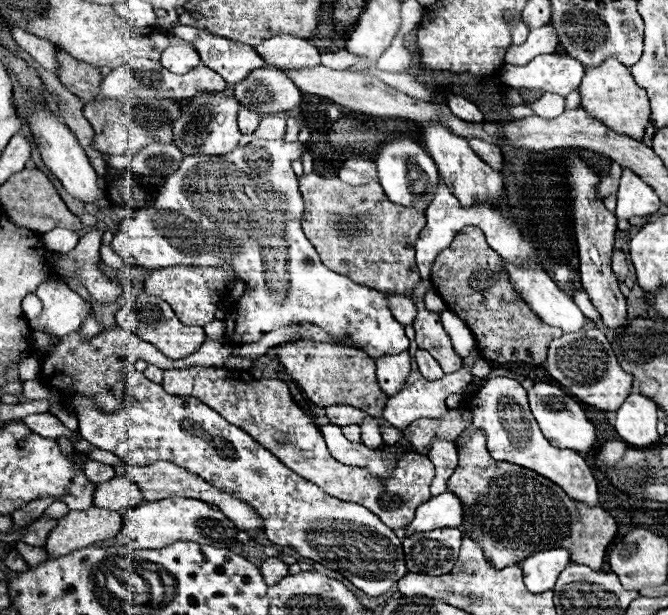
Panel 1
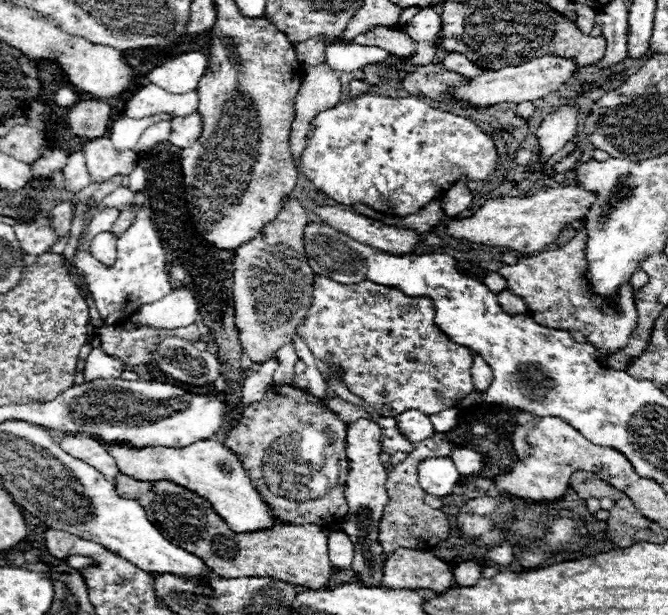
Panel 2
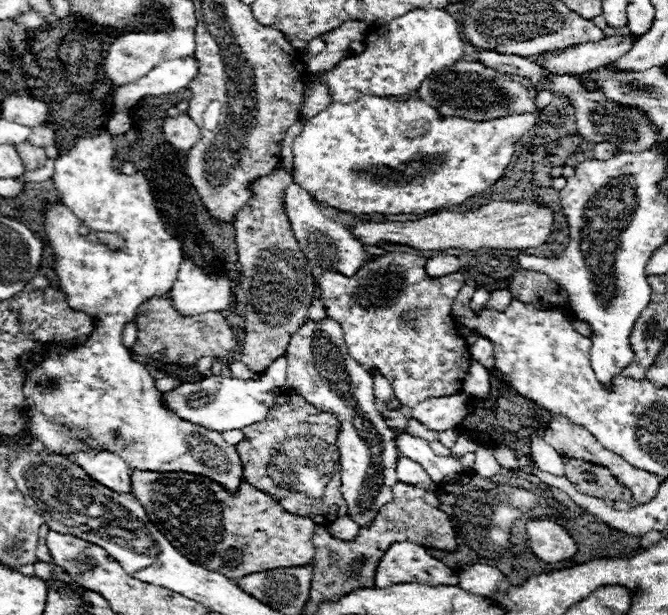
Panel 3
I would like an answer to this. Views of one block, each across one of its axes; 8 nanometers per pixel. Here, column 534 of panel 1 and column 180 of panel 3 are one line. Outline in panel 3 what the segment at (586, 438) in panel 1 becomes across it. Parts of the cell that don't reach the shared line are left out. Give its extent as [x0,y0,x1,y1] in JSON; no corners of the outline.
[162,356,288,432]

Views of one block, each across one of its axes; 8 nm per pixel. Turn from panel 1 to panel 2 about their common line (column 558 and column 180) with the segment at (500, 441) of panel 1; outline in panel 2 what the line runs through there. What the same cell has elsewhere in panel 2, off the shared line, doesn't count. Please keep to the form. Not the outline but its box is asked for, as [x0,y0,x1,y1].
[102,440,282,532]

